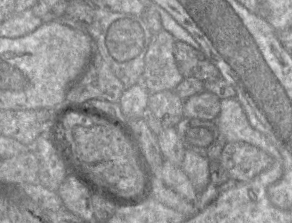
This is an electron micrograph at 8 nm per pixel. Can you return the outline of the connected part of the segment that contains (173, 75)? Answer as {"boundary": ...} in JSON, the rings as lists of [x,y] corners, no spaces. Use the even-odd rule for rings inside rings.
{"boundary":[[[167,30],[152,35],[145,56],[144,72],[139,83],[150,95],[175,90],[184,79],[175,61],[175,42],[176,39]]]}

